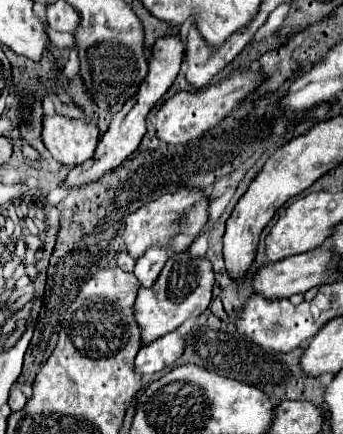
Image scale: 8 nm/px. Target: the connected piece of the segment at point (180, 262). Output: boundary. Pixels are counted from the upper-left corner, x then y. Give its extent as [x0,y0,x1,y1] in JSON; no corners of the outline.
[134,252,214,346]

